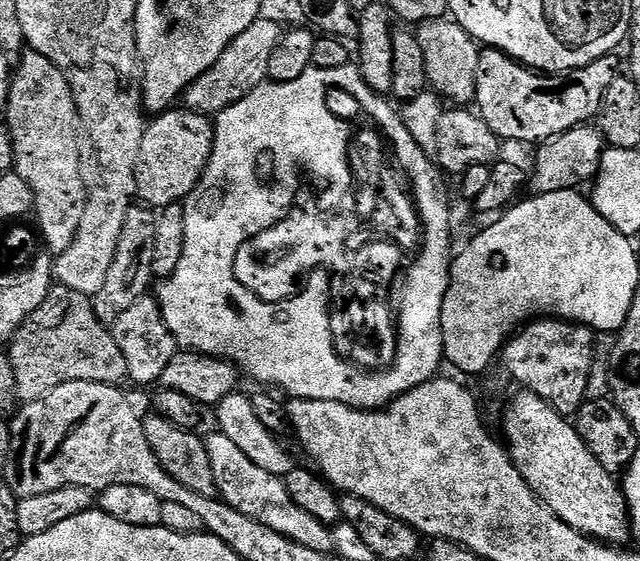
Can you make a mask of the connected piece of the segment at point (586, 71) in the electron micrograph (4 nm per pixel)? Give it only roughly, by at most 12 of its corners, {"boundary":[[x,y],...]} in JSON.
{"boundary":[[486,48],[477,113],[541,144],[597,119],[617,57],[564,74]]}

